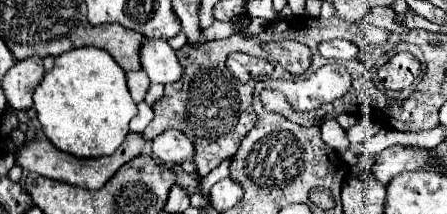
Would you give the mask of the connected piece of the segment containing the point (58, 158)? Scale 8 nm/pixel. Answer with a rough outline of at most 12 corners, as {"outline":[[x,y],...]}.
{"outline":[[128,133],[110,157],[78,159],[48,139],[28,141],[16,163],[62,183],[102,189],[144,137]]}

